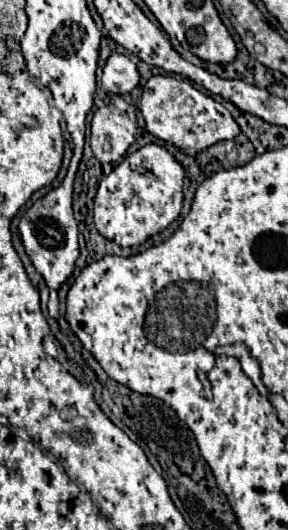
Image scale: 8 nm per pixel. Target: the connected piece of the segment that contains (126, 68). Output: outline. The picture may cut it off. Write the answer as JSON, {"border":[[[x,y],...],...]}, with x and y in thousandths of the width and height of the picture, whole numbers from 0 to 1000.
{"border":[[[392,100],[358,126],[358,164],[385,175],[434,179],[483,160],[483,134],[469,119],[420,100]]]}

